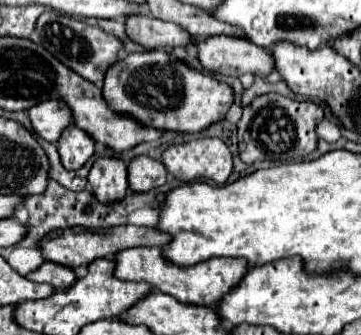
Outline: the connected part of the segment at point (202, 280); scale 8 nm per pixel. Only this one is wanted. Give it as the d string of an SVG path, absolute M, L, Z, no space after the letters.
M135 247L135 249L125 249L115 255L117 267L115 267L115 277L123 281L145 281L153 285L155 289L175 297L181 303L193 303L193 305L205 305L213 307L219 297L225 297L239 281L247 275L249 263L247 259L213 259L213 261L203 261L191 267L179 267L171 265L171 261L163 261L163 249L161 247Z

